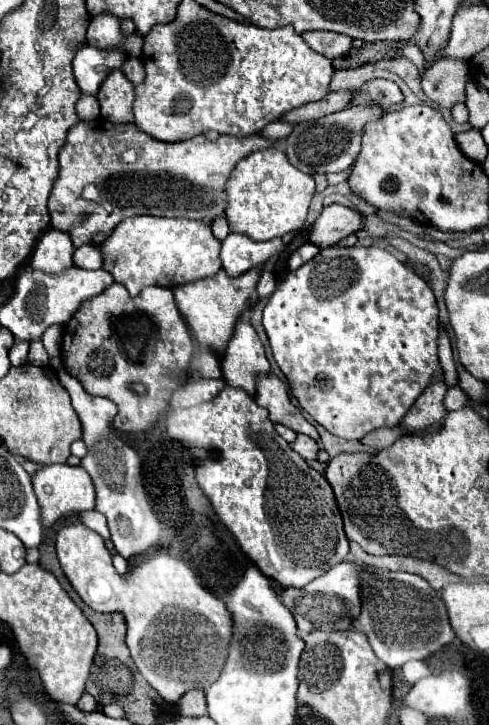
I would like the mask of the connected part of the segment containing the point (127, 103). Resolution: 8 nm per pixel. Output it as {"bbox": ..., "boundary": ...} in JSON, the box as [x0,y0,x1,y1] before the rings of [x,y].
{"bbox":[98,71,134,123],"boundary":[[[112,71],[100,87],[98,93],[100,115],[112,123],[132,123],[132,103],[134,85],[122,75],[122,71]]]}

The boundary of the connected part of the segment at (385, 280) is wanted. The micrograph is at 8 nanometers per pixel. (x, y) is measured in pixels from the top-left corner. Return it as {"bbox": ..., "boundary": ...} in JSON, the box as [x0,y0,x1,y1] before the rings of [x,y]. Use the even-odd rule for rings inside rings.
{"bbox":[262,247,442,439],"boundary":[[[324,247],[320,253],[304,263],[300,269],[292,271],[270,295],[264,313],[262,313],[262,323],[266,329],[266,335],[270,339],[272,347],[272,357],[282,369],[282,373],[288,379],[288,385],[298,399],[300,407],[316,421],[320,423],[326,431],[332,435],[338,435],[342,439],[362,439],[374,429],[380,427],[394,427],[402,421],[402,417],[408,413],[408,409],[414,405],[414,401],[420,397],[420,393],[436,379],[442,375],[442,367],[438,361],[438,305],[434,299],[434,293],[430,285],[416,275],[412,269],[408,269],[404,263],[400,263],[394,255],[390,255],[384,249],[378,247]]]}

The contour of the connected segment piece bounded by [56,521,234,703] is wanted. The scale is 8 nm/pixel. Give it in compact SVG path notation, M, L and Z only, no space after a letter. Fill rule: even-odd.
M80 521L70 523L58 531L56 551L60 553L60 565L64 569L64 575L68 577L68 581L72 583L72 587L88 607L100 613L112 613L112 611L124 613L128 623L126 645L130 649L132 661L138 667L138 671L144 675L144 679L166 701L176 703L184 693L192 689L204 691L208 685L212 685L218 679L228 659L228 649L232 641L232 625L234 625L232 613L226 609L222 599L218 599L200 585L194 571L184 561L160 553L144 561L140 567L134 567L134 571L118 575L112 565L112 555L104 545L104 539L98 537L98 533L94 533L92 529L86 529L86 525L82 525Z

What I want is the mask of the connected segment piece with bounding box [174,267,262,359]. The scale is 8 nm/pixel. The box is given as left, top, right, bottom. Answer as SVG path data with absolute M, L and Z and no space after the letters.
M254 267L250 271L246 271L244 275L238 277L230 277L224 269L220 269L216 275L212 277L204 277L186 285L180 285L174 289L174 297L176 297L176 305L180 309L180 313L184 315L186 323L190 325L196 341L200 347L206 347L208 351L214 351L218 355L218 359L222 357L232 333L234 333L234 325L238 321L238 317L244 313L244 309L254 305L256 295L256 283L260 279L260 271L262 267Z

